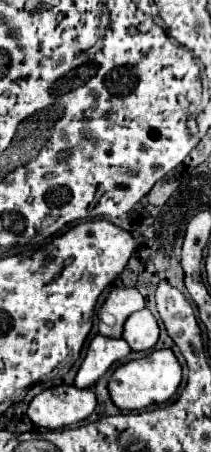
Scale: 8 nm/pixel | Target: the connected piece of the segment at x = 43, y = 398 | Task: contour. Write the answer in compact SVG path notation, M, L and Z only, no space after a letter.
M54 386L38 394L28 406L28 418L42 428L58 430L86 420L96 408L92 390L76 390L76 386Z

